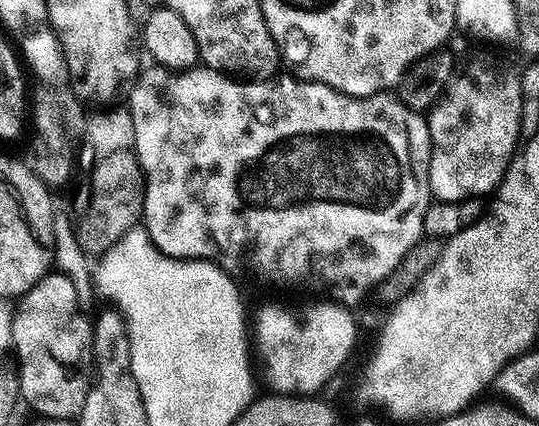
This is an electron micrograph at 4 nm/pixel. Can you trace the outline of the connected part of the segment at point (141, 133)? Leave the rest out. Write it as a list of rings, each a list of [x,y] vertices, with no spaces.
[[[152,64],[150,68],[144,68],[134,78],[133,84],[130,86],[130,89],[132,88],[131,94],[127,97],[127,109],[131,112],[129,126],[134,141],[133,152],[143,169],[143,176],[145,178],[143,216],[141,221],[147,230],[147,234],[151,236],[151,242],[165,255],[179,257],[183,261],[214,261],[219,268],[224,269],[224,271],[236,279],[248,277],[249,280],[256,281],[259,285],[272,285],[275,289],[304,289],[307,293],[319,293],[315,295],[322,295],[324,298],[334,301],[339,306],[352,307],[351,305],[361,304],[366,299],[367,292],[370,289],[372,292],[372,290],[378,287],[395,270],[397,263],[401,263],[401,259],[405,259],[407,252],[424,236],[423,220],[425,219],[425,211],[430,207],[433,200],[431,188],[429,187],[431,136],[429,135],[429,127],[427,126],[427,117],[419,113],[414,113],[412,109],[405,107],[405,103],[400,101],[394,92],[374,93],[368,97],[350,97],[344,93],[339,93],[336,89],[328,85],[322,85],[316,81],[301,81],[294,75],[286,75],[287,77],[276,75],[266,81],[257,81],[254,79],[246,81],[236,79],[234,76],[225,73],[218,73],[216,69],[206,67],[192,67],[176,71],[174,69],[165,69],[162,65]]]

